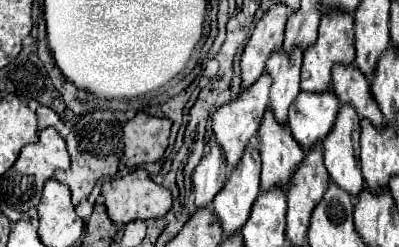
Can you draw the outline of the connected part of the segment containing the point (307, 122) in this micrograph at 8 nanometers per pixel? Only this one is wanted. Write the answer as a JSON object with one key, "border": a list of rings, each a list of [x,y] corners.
{"border":[[[326,89],[324,93],[298,93],[292,109],[288,111],[288,125],[294,139],[304,149],[320,143],[332,129],[338,109],[340,101],[332,89]]]}

